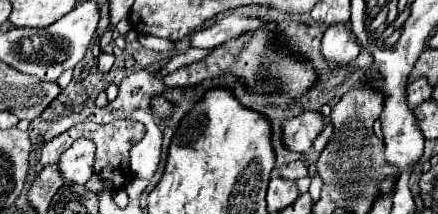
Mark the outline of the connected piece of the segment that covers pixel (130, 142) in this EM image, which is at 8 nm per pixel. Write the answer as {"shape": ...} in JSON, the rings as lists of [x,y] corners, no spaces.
{"shape":[[[115,120],[109,124],[95,124],[95,122],[79,122],[73,128],[69,128],[67,132],[63,132],[61,136],[53,138],[51,142],[47,142],[43,146],[43,154],[41,154],[41,164],[57,164],[61,154],[79,138],[87,138],[91,142],[95,142],[97,152],[95,152],[95,164],[93,164],[93,176],[87,180],[85,188],[93,194],[101,194],[103,190],[121,190],[125,188],[131,180],[131,168],[129,168],[129,150],[141,142],[141,138],[145,136],[145,126],[141,122],[135,120]]]}

